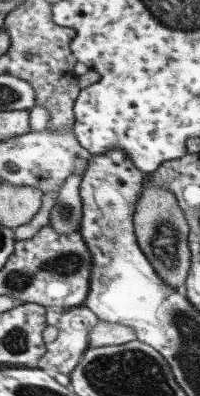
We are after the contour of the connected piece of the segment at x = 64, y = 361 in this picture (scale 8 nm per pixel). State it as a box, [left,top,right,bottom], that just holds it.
[38,305,101,377]

